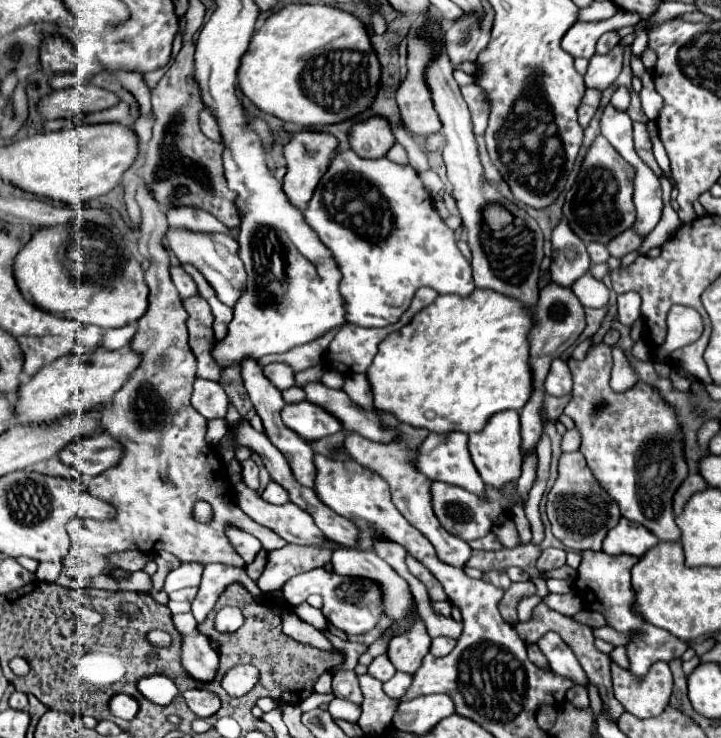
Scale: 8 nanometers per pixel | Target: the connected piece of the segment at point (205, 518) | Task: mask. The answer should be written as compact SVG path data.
M197 501L193 508L193 517L201 520L202 523L211 521L213 514L211 506L205 501Z

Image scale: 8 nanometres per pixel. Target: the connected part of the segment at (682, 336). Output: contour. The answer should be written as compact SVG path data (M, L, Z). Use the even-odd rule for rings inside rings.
M674 305L667 315L667 328L665 342L651 352L655 362L669 362L669 354L687 346L689 342L695 342L701 336L703 324L701 316L693 308Z

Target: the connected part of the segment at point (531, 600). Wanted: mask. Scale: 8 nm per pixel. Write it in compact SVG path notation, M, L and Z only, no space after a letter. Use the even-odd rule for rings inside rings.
M537 595L522 598L517 606L519 621L524 622L526 619L531 618L533 608L540 602L542 602L542 598Z

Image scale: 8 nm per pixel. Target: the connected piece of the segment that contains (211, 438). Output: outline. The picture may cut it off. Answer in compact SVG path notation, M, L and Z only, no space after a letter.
M217 418L217 420L209 420L209 430L207 430L207 442L209 444L217 444L227 432L227 420L225 418Z

